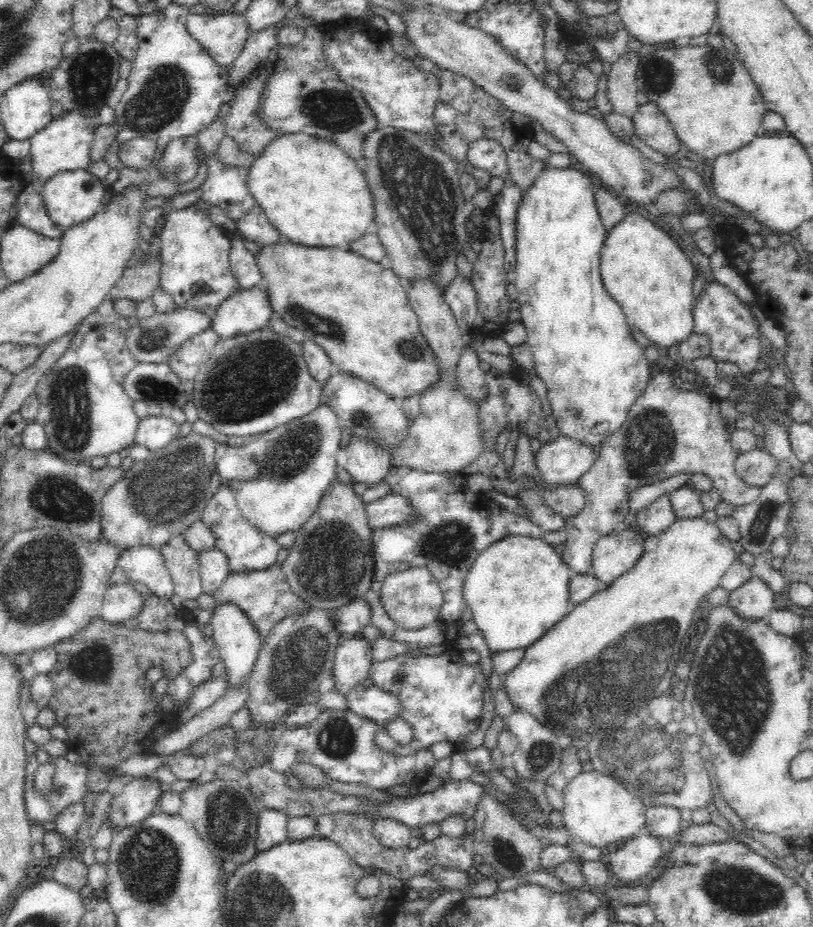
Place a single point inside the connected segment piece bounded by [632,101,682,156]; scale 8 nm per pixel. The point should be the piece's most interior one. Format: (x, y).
(652, 126)

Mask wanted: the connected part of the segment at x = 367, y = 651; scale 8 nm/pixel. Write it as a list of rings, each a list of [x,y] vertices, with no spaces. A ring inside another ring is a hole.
[[[356,633],[343,638],[335,652],[334,672],[331,679],[334,689],[346,696],[346,692],[360,684],[360,681],[369,674],[369,668],[374,661],[371,658],[373,640]]]

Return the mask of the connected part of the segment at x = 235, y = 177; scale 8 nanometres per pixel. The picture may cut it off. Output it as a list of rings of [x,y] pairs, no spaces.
[[[215,154],[207,157],[206,163],[208,171],[206,180],[197,189],[171,196],[170,206],[172,209],[182,210],[197,204],[198,200],[204,200],[205,203],[210,203],[214,207],[220,207],[233,221],[242,219],[242,216],[245,216],[256,205],[256,201],[245,185],[247,168],[226,168],[215,159]]]

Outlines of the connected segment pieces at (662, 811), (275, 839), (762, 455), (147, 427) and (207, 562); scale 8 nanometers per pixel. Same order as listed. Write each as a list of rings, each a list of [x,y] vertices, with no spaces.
[[[648,804],[645,826],[653,836],[675,838],[680,832],[680,824],[682,814],[679,808]]]
[[[262,808],[257,816],[257,834],[255,849],[257,852],[265,851],[276,844],[287,840],[287,820],[283,812]]]
[[[764,447],[743,452],[735,460],[735,473],[749,485],[762,487],[777,474],[777,463]]]
[[[167,414],[150,415],[148,418],[141,419],[138,424],[135,444],[155,451],[170,444],[170,441],[178,438],[179,434],[180,425]]]
[[[216,546],[199,551],[199,571],[204,593],[214,593],[231,572],[228,555]]]

